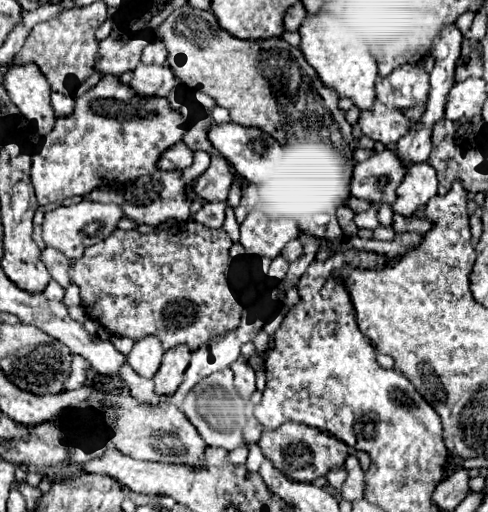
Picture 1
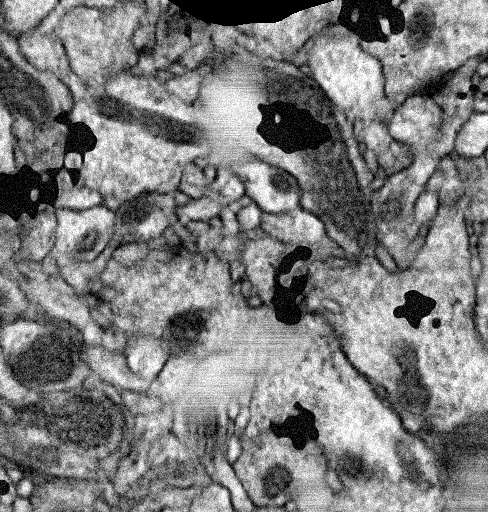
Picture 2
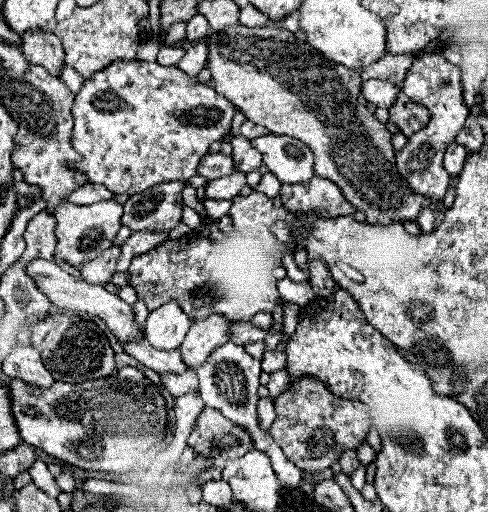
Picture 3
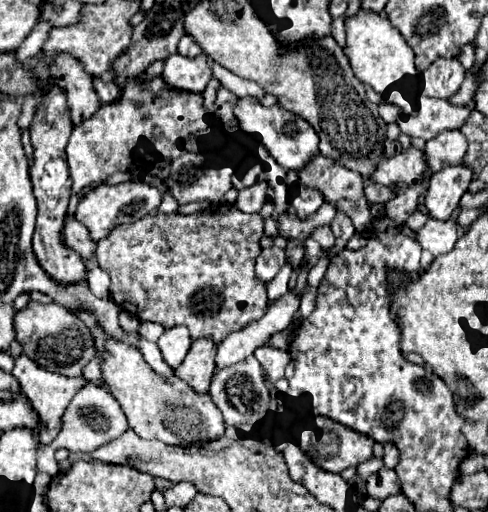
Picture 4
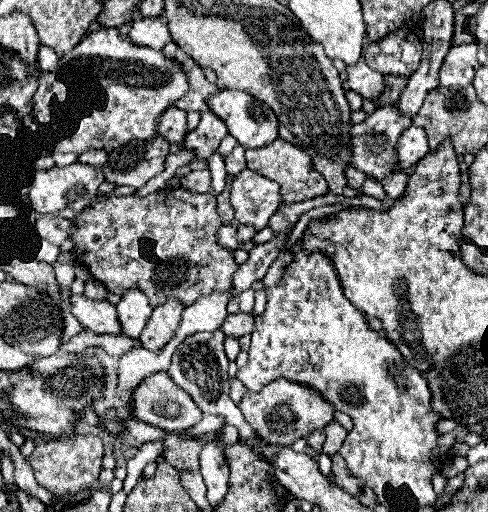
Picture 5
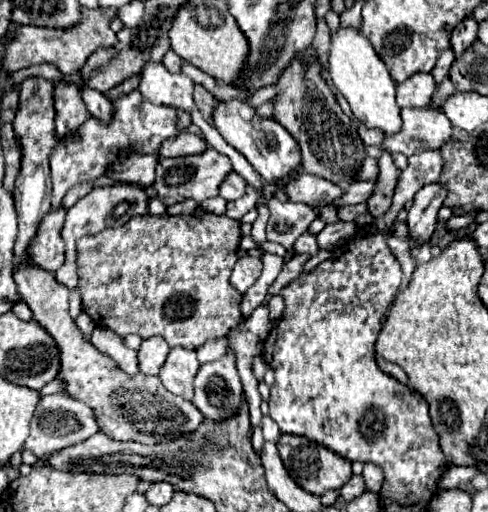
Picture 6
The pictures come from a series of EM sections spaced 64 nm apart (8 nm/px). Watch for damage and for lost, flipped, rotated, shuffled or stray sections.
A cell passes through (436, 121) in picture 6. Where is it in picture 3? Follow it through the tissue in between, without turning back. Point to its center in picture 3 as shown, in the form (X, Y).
(383, 94)

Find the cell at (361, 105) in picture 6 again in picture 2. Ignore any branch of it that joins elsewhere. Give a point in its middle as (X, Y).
(356, 81)

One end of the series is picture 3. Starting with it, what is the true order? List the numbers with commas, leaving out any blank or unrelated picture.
3, 2, 5, 1, 4, 6

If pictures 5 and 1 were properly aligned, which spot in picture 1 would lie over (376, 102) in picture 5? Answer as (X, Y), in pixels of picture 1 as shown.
(386, 137)

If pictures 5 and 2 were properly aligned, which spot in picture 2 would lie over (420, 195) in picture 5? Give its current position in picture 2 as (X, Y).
(430, 267)

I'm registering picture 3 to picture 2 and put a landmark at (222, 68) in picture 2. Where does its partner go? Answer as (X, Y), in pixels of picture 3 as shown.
(217, 43)

